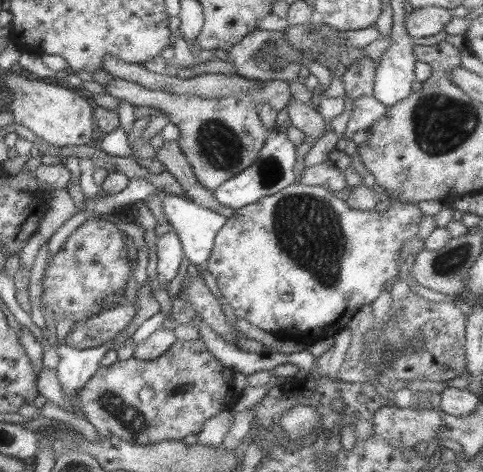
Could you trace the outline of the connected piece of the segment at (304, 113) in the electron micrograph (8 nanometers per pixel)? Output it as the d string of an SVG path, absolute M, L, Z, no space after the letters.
M291 98L286 104L287 114L291 124L304 135L315 139L321 137L331 126L321 118L321 115L307 103L301 103Z

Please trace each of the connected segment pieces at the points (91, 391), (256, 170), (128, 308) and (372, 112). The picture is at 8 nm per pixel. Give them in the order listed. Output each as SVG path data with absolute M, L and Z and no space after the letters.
M200 338L176 341L153 360L131 357L115 361L108 367L97 367L89 381L77 394L80 416L104 440L118 439L136 446L153 445L160 441L181 441L187 435L197 435L205 420L219 412L230 410L238 391L232 381L232 371L207 351Z
M263 102L263 104L257 106L256 113L263 123L263 126L269 128L269 135L265 135L263 146L259 149L251 166L248 166L245 170L241 170L239 174L228 178L213 191L214 198L219 202L220 206L238 209L247 206L247 204L257 202L257 200L263 196L275 194L275 192L279 192L279 190L297 182L293 175L295 147L293 147L293 144L287 139L285 133L281 133L275 129L275 116L277 111L273 110L269 104Z
M125 301L112 309L89 316L84 321L72 325L65 338L66 345L85 349L105 344L126 328L126 324L135 316L135 313L135 301Z
M372 94L369 96L361 96L361 98L353 98L350 115L345 130L342 132L342 136L351 137L354 132L369 128L385 112L387 112L387 107L377 101Z

